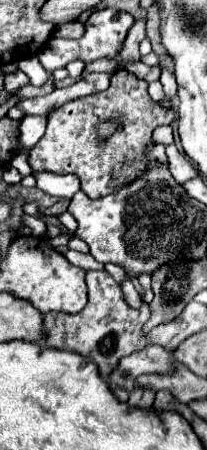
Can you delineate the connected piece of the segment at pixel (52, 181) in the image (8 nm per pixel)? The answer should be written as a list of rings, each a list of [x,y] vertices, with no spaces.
[[[51,172],[37,174],[37,188],[43,190],[45,194],[49,194],[49,196],[65,198],[65,200],[71,200],[81,190],[79,188],[79,178],[75,174],[55,176]]]

